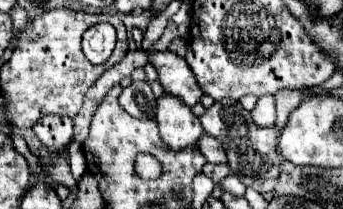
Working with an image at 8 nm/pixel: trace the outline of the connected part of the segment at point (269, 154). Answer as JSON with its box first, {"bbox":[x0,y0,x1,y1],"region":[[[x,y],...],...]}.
{"bbox":[200,99,282,187],"region":[[[234,99],[216,101],[210,109],[204,111],[204,115],[200,117],[200,123],[208,135],[216,137],[222,143],[228,155],[230,169],[246,187],[256,187],[260,181],[274,179],[280,175],[282,157],[276,149],[276,129],[274,127],[258,129],[250,119],[250,111],[246,111],[240,105],[240,101],[234,101]]]}

